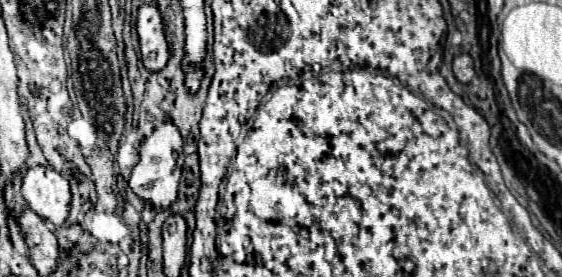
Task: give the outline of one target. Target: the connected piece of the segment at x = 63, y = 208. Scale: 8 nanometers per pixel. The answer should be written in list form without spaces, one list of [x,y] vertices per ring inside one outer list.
[[[33,166],[23,174],[21,196],[29,208],[55,226],[63,224],[69,212],[69,182],[51,166]]]

